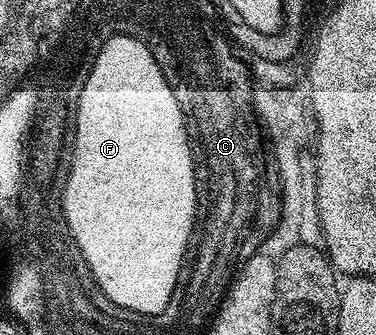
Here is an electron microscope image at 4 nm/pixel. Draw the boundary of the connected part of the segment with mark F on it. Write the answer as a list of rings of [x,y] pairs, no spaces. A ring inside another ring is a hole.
[[[135,37],[129,41],[105,43],[89,71],[89,79],[79,96],[79,110],[75,112],[73,144],[69,149],[69,168],[66,170],[67,182],[63,188],[63,214],[69,231],[84,256],[85,263],[92,273],[101,292],[113,303],[128,308],[129,311],[145,314],[168,312],[171,297],[176,296],[177,270],[180,269],[185,255],[185,243],[192,237],[197,221],[191,217],[191,176],[195,173],[192,164],[191,143],[188,140],[187,127],[177,99],[170,89],[165,75],[159,70],[150,48]]]

